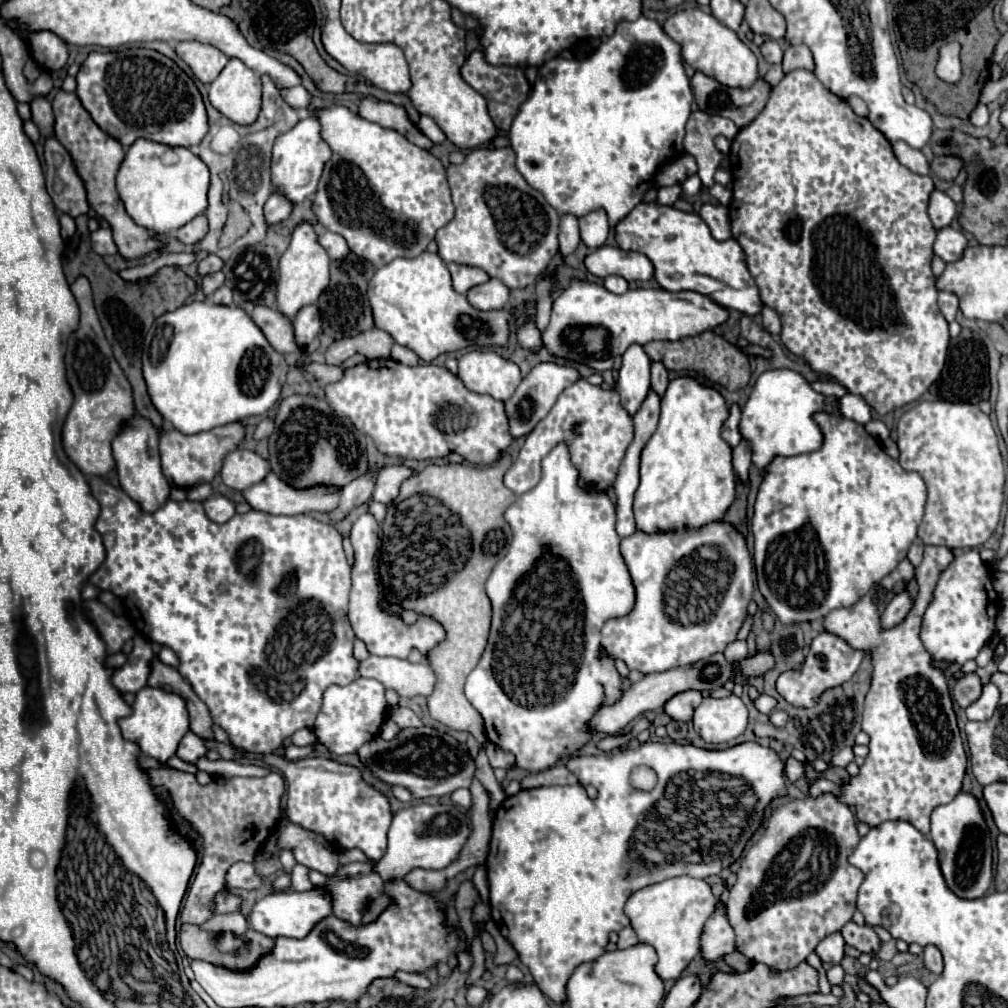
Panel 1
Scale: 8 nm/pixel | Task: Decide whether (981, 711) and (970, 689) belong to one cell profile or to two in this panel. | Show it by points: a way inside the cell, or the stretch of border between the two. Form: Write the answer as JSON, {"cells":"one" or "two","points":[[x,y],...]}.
{"cells":"two","points":[[965,710],[972,703],[974,703],[975,700],[979,699],[979,696],[982,694],[983,691],[983,685]]}

